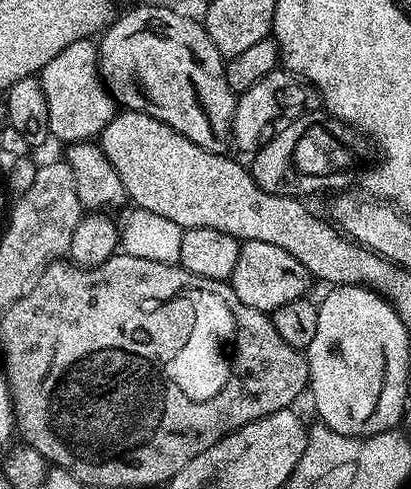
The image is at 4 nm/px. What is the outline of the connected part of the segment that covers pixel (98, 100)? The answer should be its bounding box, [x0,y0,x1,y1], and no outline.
[38,39,118,145]

